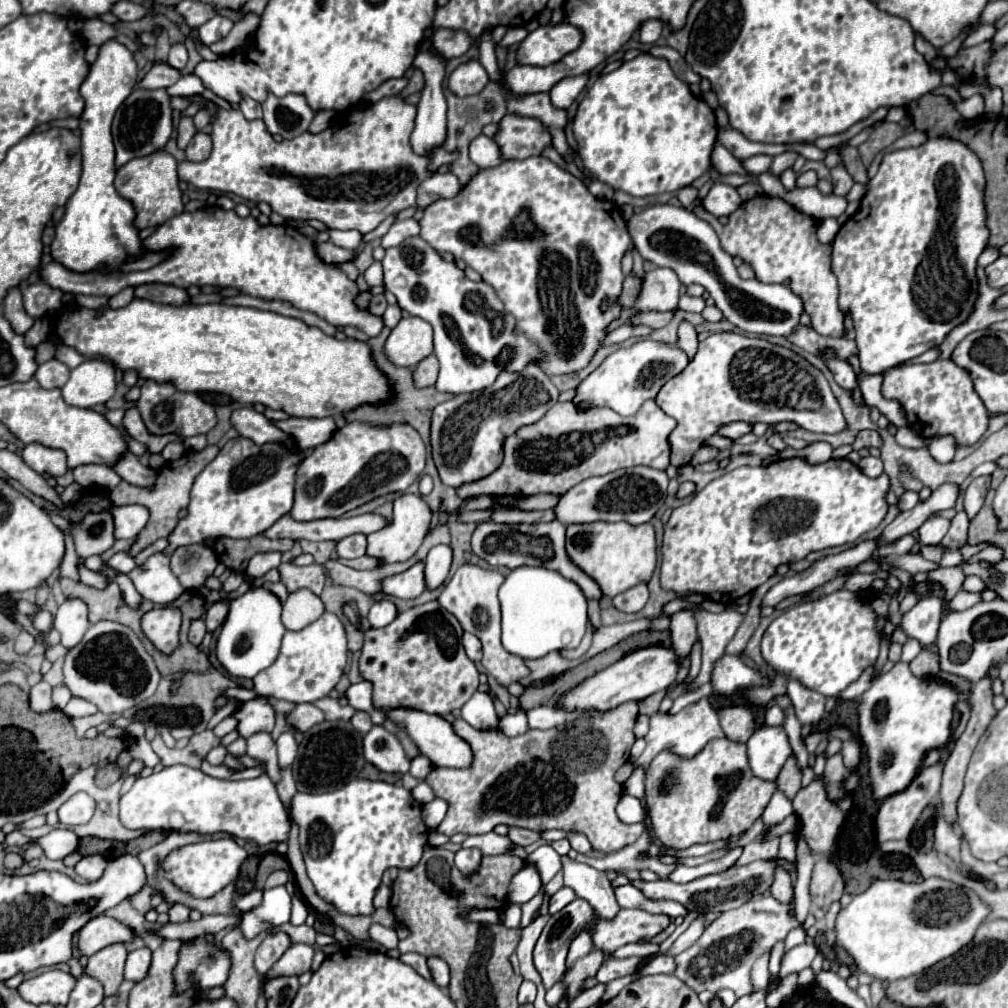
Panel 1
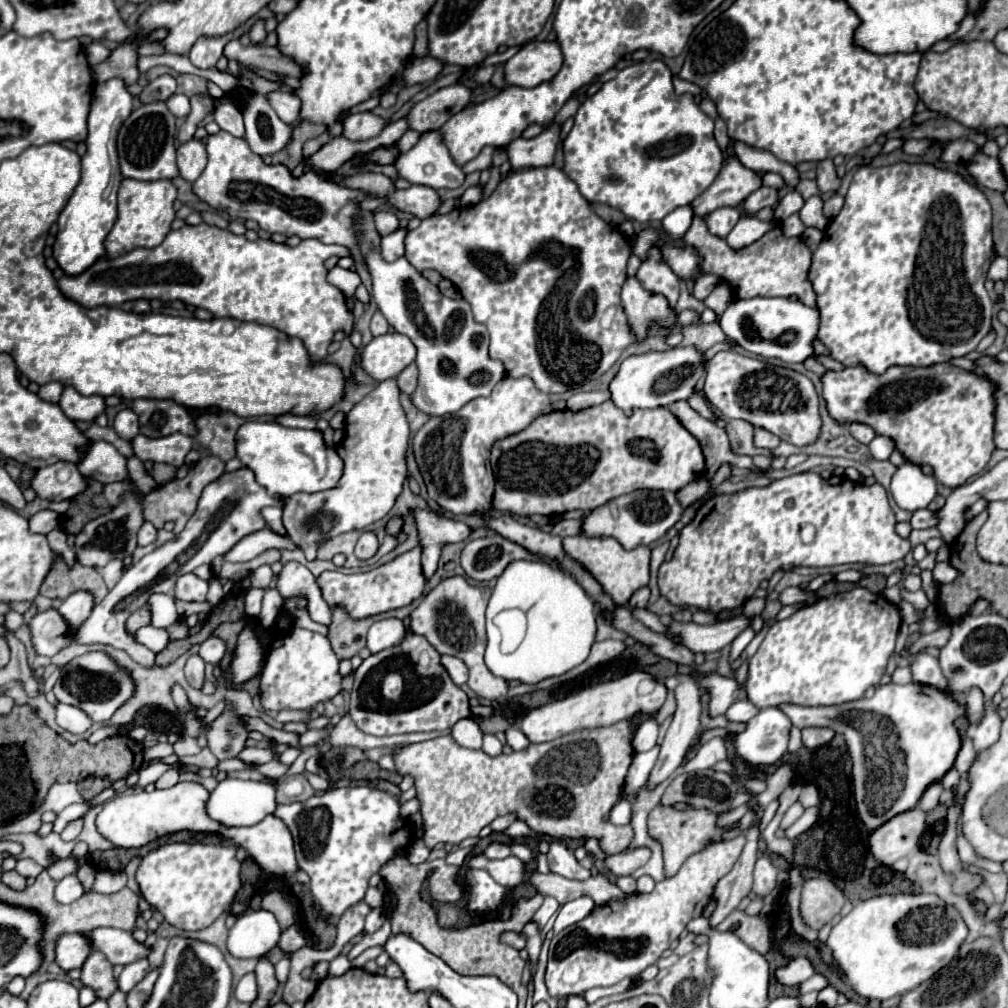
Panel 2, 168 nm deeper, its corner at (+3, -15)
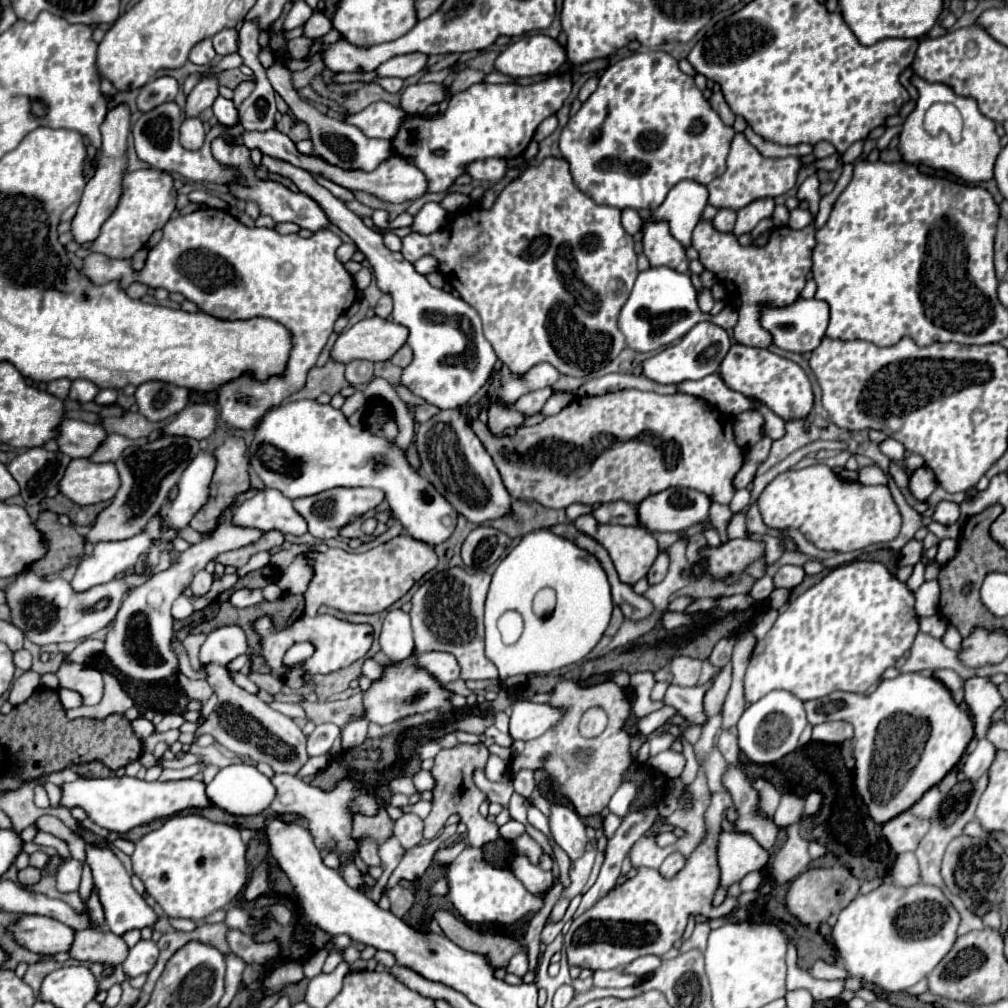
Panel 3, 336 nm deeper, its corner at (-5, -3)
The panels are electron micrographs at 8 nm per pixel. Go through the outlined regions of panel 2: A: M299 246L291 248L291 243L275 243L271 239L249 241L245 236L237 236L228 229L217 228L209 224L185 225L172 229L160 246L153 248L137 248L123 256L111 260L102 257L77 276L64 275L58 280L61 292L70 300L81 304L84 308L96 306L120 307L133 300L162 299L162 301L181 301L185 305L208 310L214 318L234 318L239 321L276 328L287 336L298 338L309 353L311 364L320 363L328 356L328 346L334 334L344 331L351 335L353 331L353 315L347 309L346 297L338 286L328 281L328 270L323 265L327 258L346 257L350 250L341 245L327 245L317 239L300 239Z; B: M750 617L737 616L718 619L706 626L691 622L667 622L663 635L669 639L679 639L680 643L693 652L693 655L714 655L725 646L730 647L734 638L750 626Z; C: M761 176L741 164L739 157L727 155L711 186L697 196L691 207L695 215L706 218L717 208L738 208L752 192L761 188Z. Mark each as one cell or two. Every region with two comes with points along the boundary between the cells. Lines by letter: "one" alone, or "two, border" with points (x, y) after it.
A: one
B: one
C: one

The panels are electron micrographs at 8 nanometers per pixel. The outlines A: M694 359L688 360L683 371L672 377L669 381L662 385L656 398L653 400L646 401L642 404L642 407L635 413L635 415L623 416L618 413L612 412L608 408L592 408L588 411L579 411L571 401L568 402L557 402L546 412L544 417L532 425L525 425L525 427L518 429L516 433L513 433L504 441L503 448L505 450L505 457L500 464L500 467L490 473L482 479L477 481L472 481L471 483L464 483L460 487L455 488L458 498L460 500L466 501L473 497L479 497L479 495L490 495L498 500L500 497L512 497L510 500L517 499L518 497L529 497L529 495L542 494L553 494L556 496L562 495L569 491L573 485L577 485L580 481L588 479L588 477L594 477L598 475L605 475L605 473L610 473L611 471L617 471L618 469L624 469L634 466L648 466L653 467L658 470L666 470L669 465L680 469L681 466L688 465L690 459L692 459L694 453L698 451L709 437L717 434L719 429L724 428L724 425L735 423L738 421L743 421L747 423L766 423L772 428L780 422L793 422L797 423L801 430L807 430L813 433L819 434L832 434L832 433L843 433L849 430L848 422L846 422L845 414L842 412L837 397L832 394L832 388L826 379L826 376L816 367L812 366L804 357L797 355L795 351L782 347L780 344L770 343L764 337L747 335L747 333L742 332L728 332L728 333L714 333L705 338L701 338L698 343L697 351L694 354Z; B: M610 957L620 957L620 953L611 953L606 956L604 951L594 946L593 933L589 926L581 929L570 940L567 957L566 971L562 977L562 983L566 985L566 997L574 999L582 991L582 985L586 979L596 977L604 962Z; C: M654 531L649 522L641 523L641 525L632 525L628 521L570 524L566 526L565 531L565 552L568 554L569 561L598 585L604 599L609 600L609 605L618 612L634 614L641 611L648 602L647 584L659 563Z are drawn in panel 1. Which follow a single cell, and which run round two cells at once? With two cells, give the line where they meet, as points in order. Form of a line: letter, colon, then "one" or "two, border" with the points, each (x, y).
A: two, border (652, 400), (662, 411), (676, 421), (666, 440), (669, 464)
B: one
C: two, border (646, 584), (640, 582), (608, 599)

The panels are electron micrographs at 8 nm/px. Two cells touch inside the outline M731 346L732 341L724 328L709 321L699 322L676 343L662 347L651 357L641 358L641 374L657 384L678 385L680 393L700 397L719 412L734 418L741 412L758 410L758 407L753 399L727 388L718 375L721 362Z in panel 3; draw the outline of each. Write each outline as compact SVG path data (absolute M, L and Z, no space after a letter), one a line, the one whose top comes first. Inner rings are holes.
M709 321L699 322L676 343L662 347L651 357L641 358L641 374L648 380L664 385L678 385L686 380L701 380L705 376L718 373L721 362L731 346L732 341L724 328Z
M718 373L705 376L701 380L686 380L678 384L678 391L682 394L696 396L706 400L719 412L727 414L732 418L737 417L741 412L758 410L757 402L735 392L723 383Z

